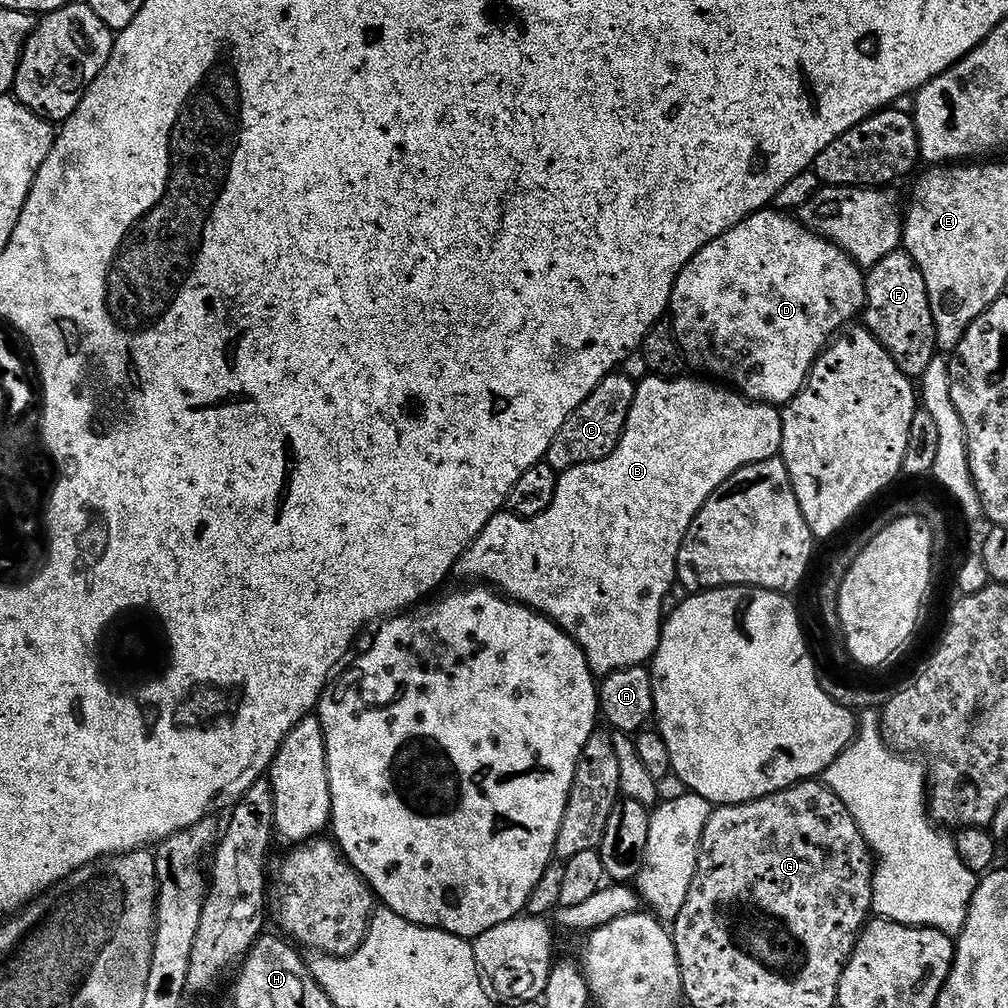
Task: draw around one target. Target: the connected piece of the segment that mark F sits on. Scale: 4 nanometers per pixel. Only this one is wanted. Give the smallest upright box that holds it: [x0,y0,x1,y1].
[864,251,936,378]

